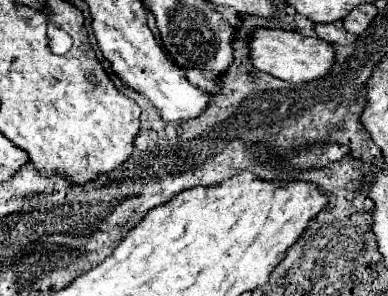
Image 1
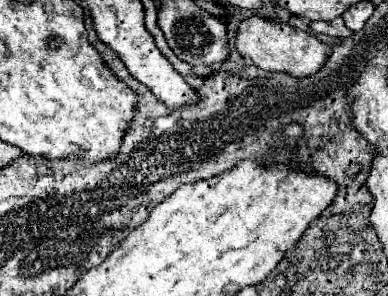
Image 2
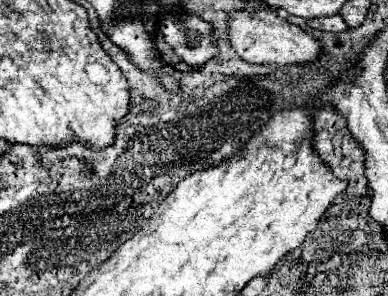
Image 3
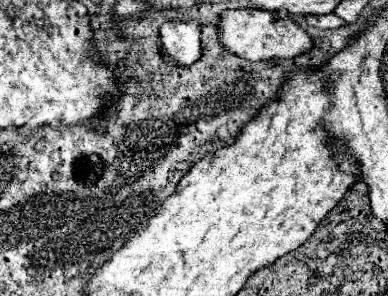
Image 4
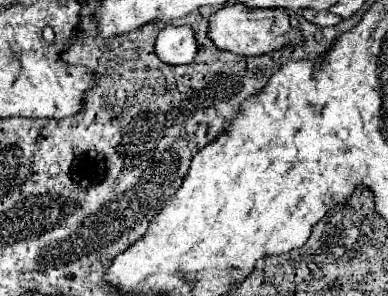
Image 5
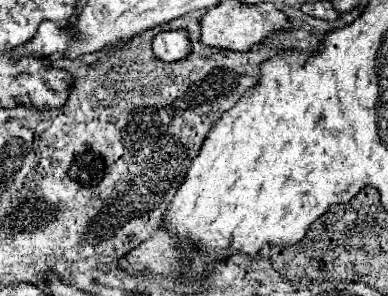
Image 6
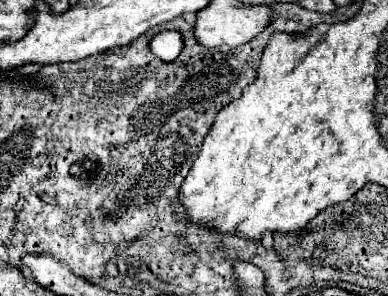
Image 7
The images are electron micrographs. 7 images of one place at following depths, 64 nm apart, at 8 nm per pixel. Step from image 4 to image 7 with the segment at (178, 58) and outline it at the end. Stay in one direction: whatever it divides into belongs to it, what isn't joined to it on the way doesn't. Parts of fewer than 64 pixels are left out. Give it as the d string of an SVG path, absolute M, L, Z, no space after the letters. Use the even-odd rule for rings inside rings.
M158 32L152 40L150 40L150 50L156 58L164 60L164 62L170 62L170 60L176 60L180 50L182 50L184 42L182 42L182 36L180 32Z

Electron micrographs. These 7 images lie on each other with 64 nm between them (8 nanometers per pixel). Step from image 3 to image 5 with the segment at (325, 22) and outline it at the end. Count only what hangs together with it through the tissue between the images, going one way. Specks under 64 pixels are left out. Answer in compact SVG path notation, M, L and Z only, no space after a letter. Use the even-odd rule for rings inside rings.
M300 10L300 14L302 14L306 20L314 22L314 24L320 24L320 26L334 26L334 24L338 24L338 22L342 20L340 16L336 16L336 14L328 12L328 10L324 10L324 12L316 12L316 10Z

